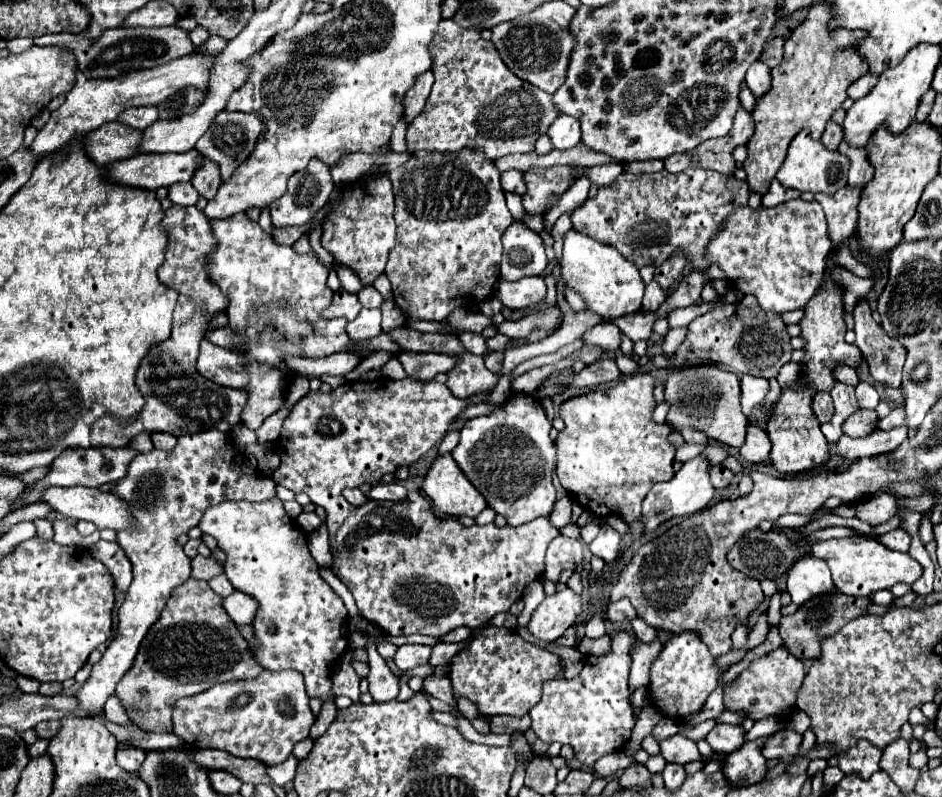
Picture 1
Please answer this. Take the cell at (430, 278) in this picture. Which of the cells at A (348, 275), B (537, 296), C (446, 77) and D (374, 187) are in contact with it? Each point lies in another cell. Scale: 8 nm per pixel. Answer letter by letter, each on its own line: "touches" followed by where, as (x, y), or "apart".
A: apart
B: touches (495, 285)
C: touches (449, 151)
D: touches (394, 221)

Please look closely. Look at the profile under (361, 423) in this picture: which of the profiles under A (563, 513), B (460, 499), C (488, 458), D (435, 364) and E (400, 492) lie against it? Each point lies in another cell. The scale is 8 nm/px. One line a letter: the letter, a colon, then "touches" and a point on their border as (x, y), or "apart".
A: touches (552, 523)
B: touches (426, 497)
C: touches (527, 522)
D: touches (418, 380)
E: touches (391, 500)

